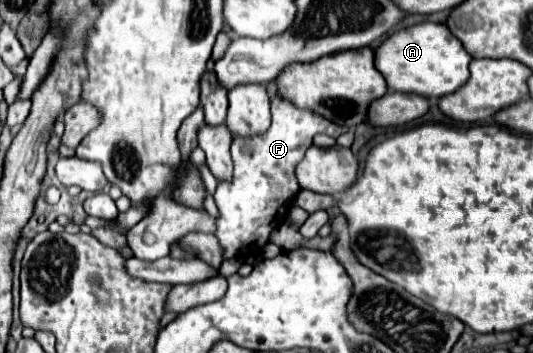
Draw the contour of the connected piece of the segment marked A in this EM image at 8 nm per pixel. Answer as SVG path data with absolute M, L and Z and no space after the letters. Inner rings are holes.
M422 22L422 24L410 26L406 30L400 30L400 32L392 34L388 40L384 40L382 46L376 50L376 68L386 78L390 90L414 92L414 94L420 94L426 98L442 98L442 96L452 94L458 88L462 88L470 78L470 70L468 70L470 62L472 62L472 56L466 52L462 42L450 34L448 26L434 24L434 22Z

